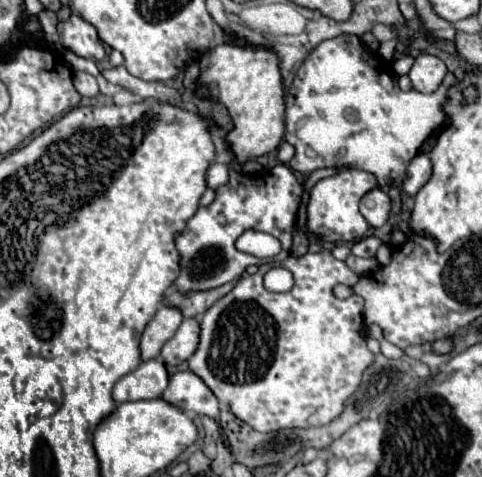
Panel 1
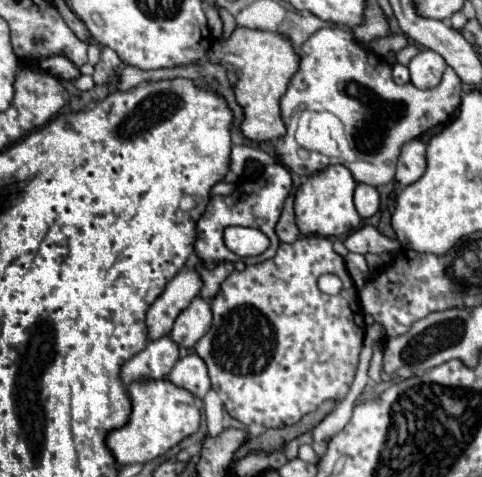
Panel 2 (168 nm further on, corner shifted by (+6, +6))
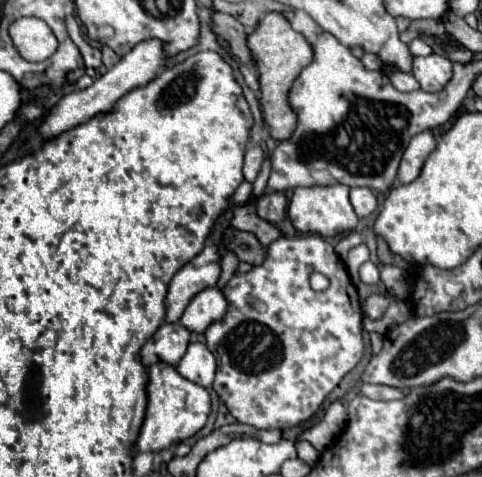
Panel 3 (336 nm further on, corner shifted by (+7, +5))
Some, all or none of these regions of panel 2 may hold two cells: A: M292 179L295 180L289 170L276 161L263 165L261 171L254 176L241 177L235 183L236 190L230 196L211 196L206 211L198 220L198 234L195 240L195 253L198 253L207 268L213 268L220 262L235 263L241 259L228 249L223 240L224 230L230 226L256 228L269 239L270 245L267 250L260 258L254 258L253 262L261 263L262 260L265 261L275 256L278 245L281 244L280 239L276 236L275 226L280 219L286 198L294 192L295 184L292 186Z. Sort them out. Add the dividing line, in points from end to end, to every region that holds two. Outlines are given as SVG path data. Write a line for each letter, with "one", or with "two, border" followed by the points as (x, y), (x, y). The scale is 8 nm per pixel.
A: one

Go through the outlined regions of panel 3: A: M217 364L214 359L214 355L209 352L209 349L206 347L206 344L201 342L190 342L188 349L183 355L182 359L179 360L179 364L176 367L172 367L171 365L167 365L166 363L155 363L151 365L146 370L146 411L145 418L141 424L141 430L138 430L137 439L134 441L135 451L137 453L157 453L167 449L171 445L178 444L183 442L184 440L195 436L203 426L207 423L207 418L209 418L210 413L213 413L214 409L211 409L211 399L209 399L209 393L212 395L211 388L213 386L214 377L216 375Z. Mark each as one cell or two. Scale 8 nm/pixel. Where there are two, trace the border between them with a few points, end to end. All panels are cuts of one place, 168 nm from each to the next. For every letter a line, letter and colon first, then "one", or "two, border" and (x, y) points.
A: two, border (176, 367), (183, 376), (192, 382), (210, 389)

